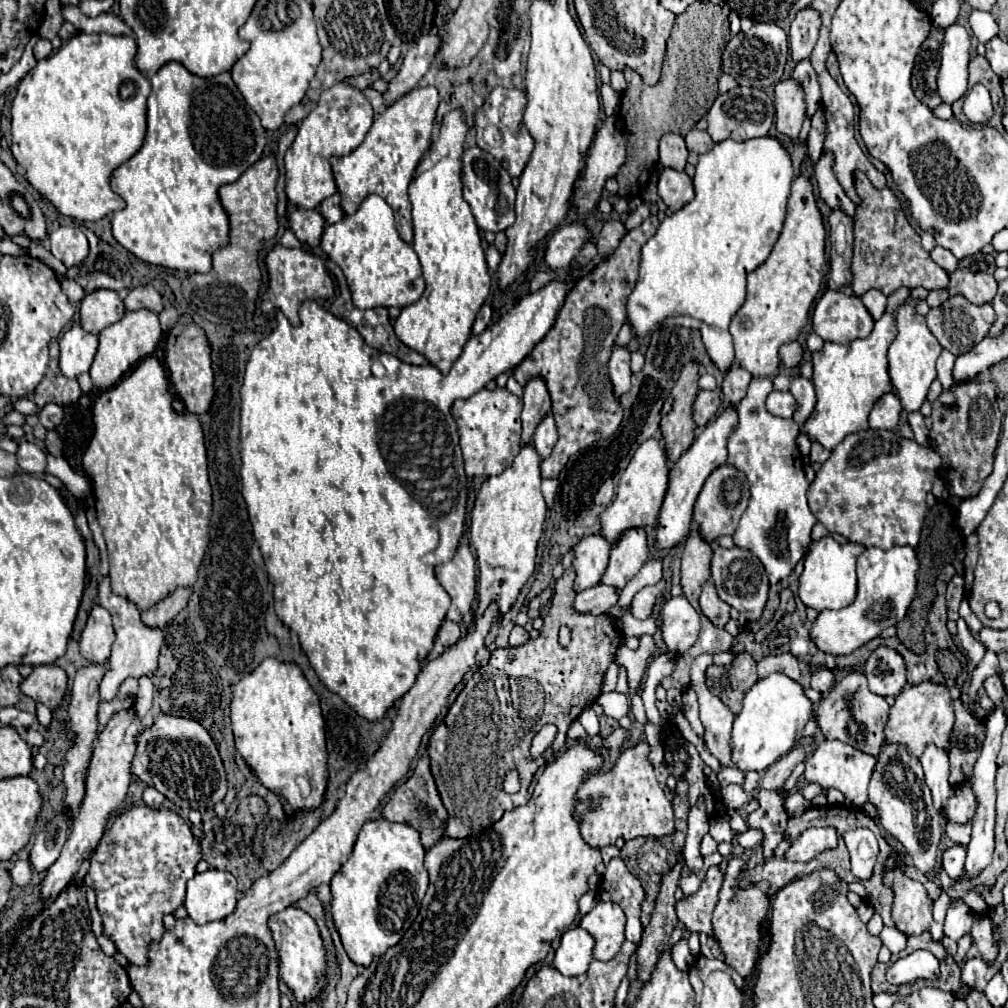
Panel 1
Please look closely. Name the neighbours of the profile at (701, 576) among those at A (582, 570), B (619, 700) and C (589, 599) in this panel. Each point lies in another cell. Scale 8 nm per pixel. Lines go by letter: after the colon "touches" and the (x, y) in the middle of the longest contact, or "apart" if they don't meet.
A: apart
B: apart
C: apart

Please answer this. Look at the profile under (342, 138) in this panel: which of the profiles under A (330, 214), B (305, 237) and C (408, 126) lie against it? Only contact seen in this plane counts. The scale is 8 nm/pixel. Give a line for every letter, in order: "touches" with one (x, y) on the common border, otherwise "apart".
A: touches (325, 198)
B: touches (305, 208)
C: touches (347, 154)

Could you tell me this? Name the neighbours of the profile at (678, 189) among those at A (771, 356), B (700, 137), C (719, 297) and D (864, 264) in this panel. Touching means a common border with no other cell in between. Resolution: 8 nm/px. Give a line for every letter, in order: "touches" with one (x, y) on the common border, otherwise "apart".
A: apart
B: apart
C: touches (693, 196)
D: apart

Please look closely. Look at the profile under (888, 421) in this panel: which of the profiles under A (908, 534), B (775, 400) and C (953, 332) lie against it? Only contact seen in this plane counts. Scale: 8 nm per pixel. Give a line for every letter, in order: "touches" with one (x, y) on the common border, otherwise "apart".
A: touches (882, 429)
B: apart
C: apart

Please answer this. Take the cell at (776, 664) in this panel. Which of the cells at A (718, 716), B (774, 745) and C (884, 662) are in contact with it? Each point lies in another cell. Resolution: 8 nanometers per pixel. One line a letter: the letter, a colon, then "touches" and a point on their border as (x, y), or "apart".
A: apart
B: touches (779, 672)
C: apart

